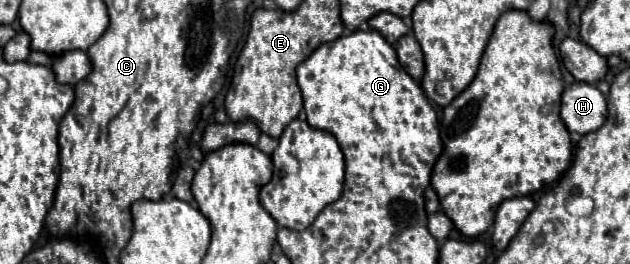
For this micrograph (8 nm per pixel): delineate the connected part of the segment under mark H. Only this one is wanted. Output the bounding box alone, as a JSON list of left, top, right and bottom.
[560,82,608,134]

